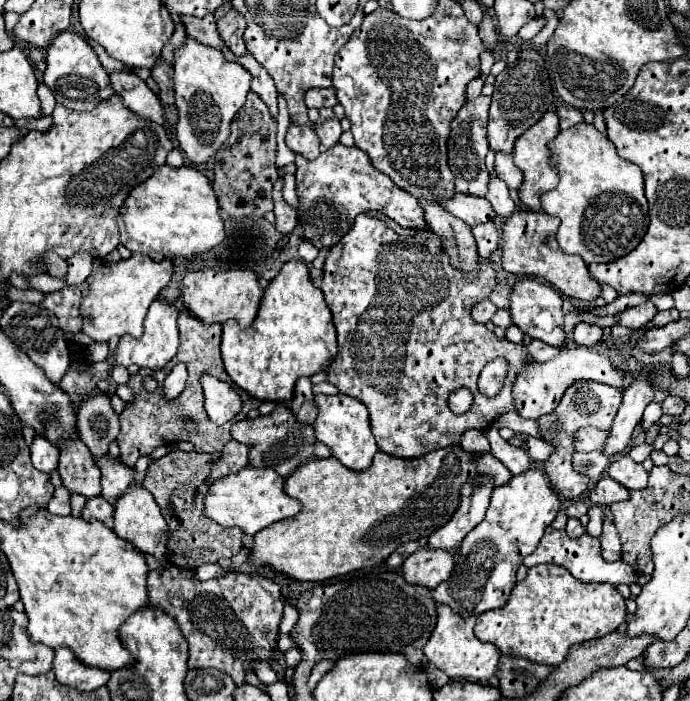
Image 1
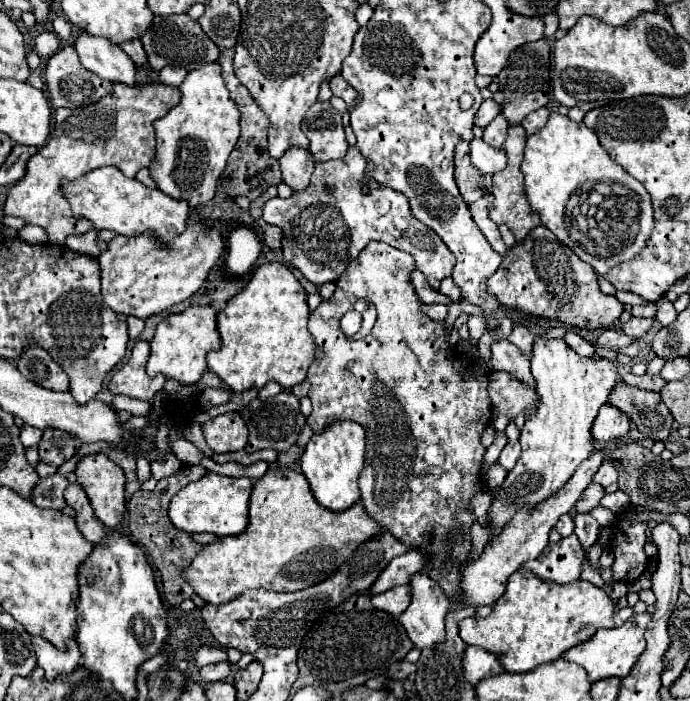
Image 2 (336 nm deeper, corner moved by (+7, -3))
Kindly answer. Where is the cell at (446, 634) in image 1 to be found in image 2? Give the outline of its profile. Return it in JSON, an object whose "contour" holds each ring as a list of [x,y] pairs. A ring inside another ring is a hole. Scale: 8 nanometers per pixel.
{"contour":[[[414,573],[410,577],[410,587],[412,601],[398,621],[406,629],[410,641],[418,649],[426,649],[446,639],[444,617],[450,609],[450,601],[440,585],[424,573]]]}

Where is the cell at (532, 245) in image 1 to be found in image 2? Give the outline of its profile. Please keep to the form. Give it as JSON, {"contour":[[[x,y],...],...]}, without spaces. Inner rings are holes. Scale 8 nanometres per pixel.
{"contour":[[[544,225],[528,233],[524,243],[508,249],[502,265],[488,279],[488,289],[504,307],[520,309],[522,313],[538,319],[556,319],[564,325],[586,331],[612,327],[624,311],[624,305],[616,297],[600,291],[596,271],[576,257],[576,253],[558,241]]]}

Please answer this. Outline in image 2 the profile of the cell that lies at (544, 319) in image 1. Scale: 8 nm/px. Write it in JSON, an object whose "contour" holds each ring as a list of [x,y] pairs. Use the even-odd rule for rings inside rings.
{"contour":[[[536,339],[530,361],[540,405],[532,411],[520,431],[520,461],[508,473],[500,493],[496,493],[492,501],[488,515],[494,535],[498,535],[504,525],[512,521],[514,513],[522,505],[540,503],[556,493],[556,489],[572,477],[574,469],[596,451],[592,423],[618,377],[616,363],[600,357],[580,357],[562,339]]]}

